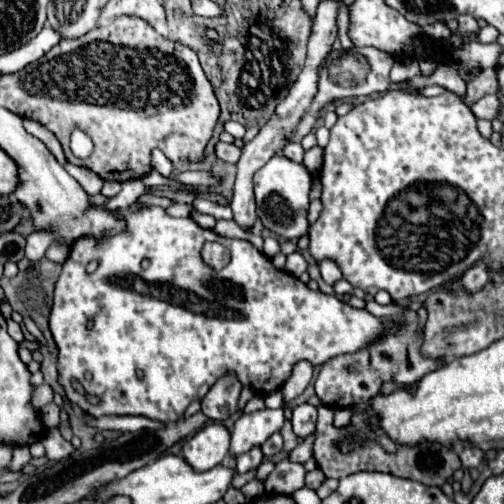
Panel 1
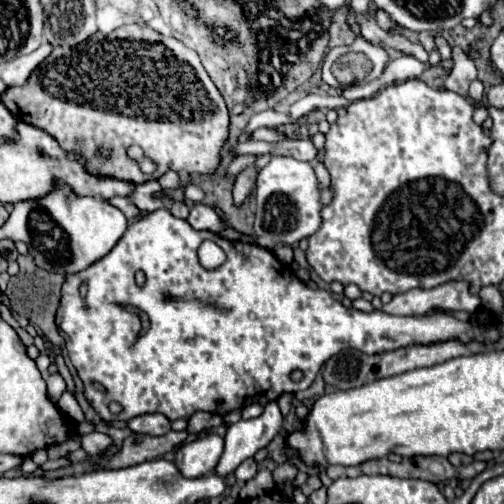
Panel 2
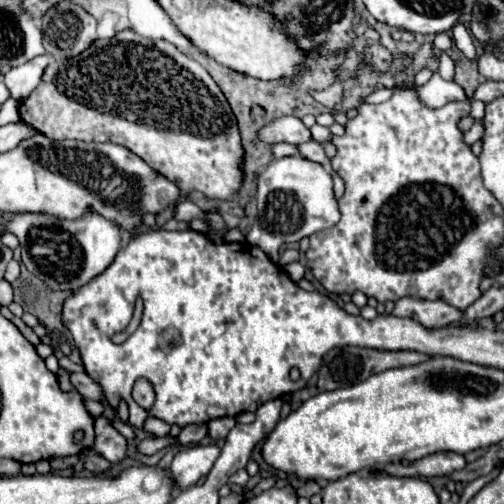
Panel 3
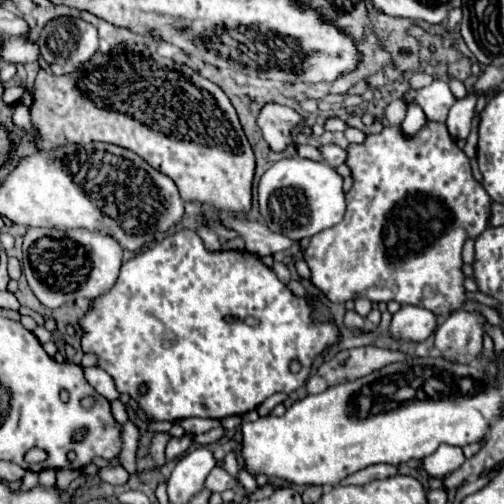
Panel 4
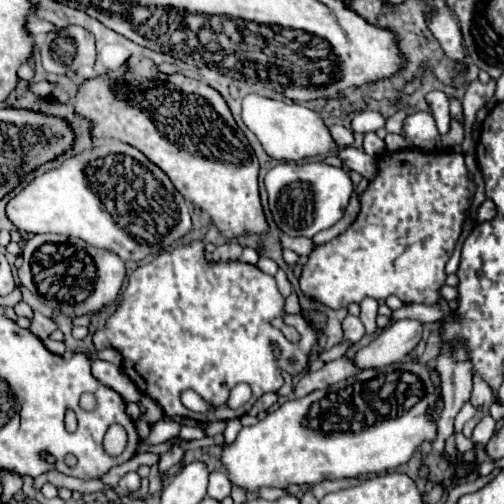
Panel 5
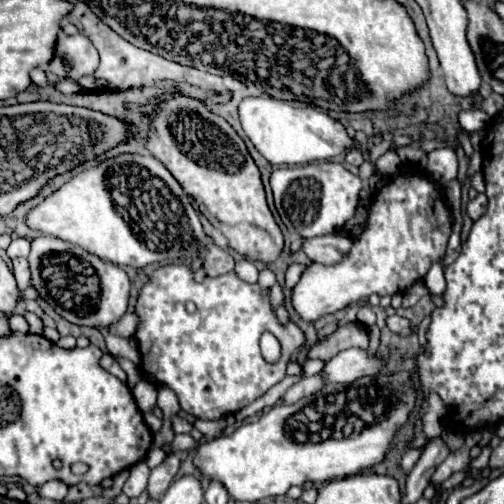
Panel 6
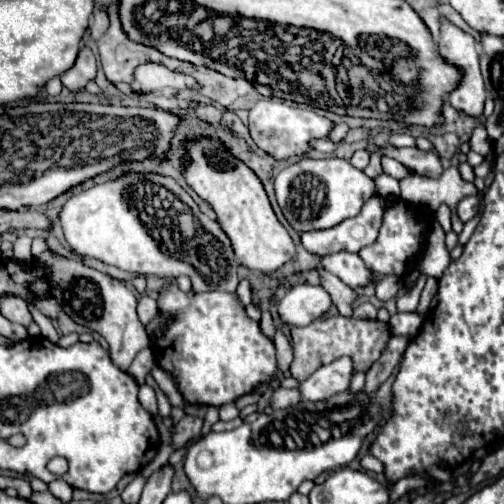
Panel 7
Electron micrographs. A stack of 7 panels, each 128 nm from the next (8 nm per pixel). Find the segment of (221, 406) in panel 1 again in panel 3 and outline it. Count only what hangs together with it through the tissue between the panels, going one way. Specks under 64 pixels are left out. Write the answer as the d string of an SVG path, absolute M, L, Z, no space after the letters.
M188 424L182 428L178 442L180 444L198 444L208 434L208 424Z

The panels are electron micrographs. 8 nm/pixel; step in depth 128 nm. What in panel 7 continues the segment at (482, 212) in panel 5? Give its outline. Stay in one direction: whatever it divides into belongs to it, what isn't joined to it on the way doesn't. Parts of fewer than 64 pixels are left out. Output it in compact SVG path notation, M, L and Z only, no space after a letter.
M478 194L462 198L460 204L458 204L458 208L456 208L456 212L458 212L458 216L460 216L462 222L468 222L470 218L474 218L478 214L478 210L480 210L480 196Z

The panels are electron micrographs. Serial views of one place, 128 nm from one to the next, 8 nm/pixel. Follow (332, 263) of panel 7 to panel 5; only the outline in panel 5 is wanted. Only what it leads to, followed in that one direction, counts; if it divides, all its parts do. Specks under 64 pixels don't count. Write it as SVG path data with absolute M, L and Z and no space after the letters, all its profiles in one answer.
M280 234L280 246L290 248L298 256L308 256L310 250L314 248L310 238L290 238L290 236L284 236L284 234Z

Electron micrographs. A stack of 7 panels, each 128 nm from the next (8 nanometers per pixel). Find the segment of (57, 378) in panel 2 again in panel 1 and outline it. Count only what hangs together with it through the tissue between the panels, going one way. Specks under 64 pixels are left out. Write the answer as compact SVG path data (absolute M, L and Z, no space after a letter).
M42 384L42 386L38 386L38 388L34 390L30 404L32 404L32 408L40 410L40 408L46 406L48 402L52 402L52 388L50 388L48 384Z

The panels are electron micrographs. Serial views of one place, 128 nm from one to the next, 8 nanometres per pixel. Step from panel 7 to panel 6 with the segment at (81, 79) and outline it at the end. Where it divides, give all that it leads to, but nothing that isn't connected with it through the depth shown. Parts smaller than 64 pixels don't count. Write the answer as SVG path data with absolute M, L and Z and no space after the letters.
M84 34L58 36L56 52L48 66L58 78L78 80L80 76L90 76L96 72L98 52Z

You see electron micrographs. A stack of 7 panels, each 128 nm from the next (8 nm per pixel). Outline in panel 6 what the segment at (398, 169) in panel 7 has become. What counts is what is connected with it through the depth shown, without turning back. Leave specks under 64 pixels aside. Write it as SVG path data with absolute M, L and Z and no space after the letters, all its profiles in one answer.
M388 150L384 156L380 156L380 158L376 160L376 170L378 170L380 174L396 174L398 168L400 168L400 158L398 158L398 154L392 152L392 150Z

